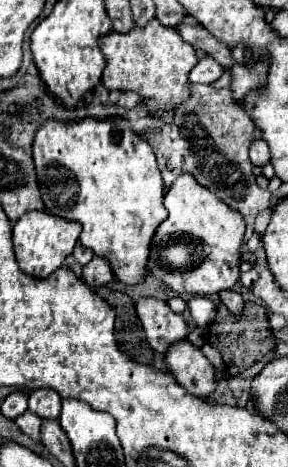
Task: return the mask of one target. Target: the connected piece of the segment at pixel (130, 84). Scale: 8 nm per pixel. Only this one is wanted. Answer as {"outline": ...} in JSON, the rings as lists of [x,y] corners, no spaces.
{"outline":[[[151,19],[145,27],[133,27],[127,33],[109,31],[99,37],[99,45],[107,59],[101,81],[109,91],[137,91],[141,99],[151,99],[151,111],[161,113],[165,119],[169,119],[173,107],[189,97],[187,75],[197,65],[197,55],[173,27],[165,27],[157,23],[157,19]]]}

